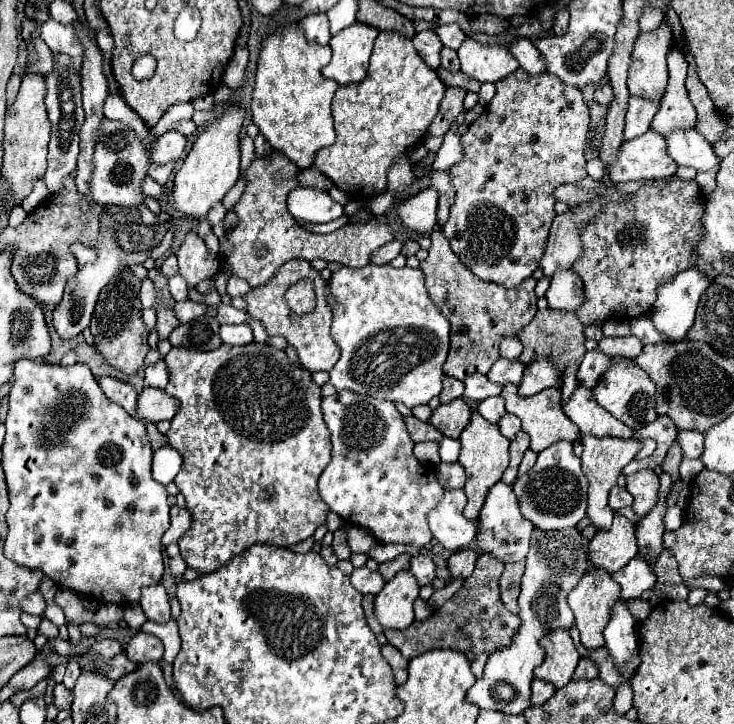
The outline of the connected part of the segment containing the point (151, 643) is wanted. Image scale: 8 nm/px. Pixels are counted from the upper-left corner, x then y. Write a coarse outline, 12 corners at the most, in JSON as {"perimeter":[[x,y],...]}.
{"perimeter":[[137,632],[125,646],[135,664],[159,664],[163,642]]}

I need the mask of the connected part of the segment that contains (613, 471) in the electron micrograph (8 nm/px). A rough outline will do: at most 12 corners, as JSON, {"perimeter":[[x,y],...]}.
{"perimeter":[[583,436],[587,518],[609,530],[609,490],[641,448],[639,440]]}

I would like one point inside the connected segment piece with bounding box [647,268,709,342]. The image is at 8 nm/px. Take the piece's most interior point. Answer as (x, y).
(672, 314)

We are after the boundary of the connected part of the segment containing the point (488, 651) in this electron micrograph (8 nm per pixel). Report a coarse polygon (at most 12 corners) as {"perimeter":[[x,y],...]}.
{"perimeter":[[503,564],[473,576],[427,622],[385,630],[405,658],[467,654],[475,678],[521,618],[499,598]]}

